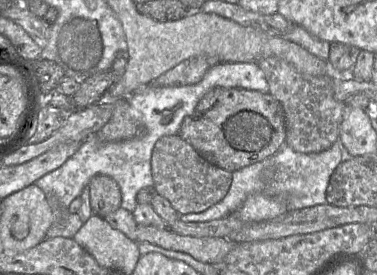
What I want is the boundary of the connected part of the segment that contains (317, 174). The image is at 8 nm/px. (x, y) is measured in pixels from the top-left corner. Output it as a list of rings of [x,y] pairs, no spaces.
[[[339,141],[327,150],[310,154],[295,152],[284,142],[274,155],[232,172],[230,188],[220,202],[203,212],[179,215],[179,220],[185,223],[195,223],[227,217],[255,193],[282,198],[287,212],[325,204],[330,176],[345,158],[344,149]]]

